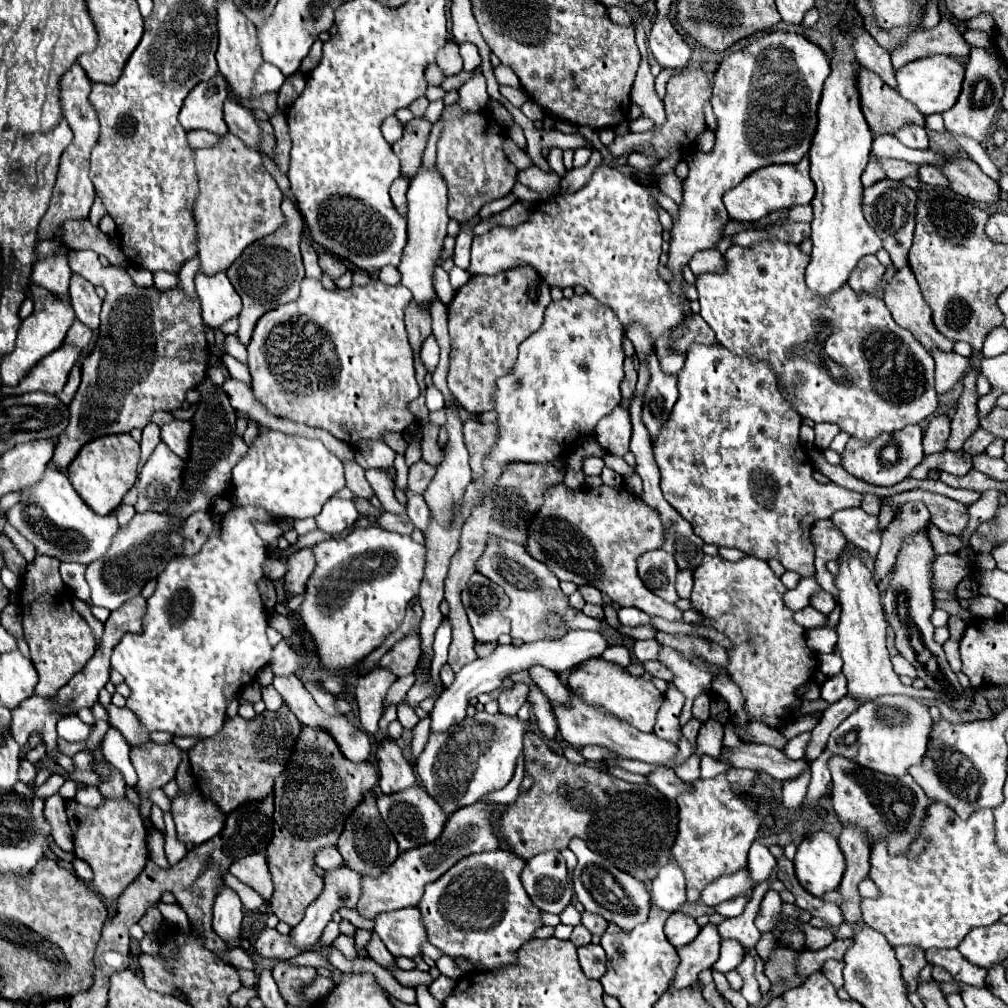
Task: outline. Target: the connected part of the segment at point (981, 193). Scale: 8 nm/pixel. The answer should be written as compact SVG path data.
M965 158L957 162L945 162L939 164L939 168L943 168L945 176L951 182L951 190L955 190L957 194L983 204L999 202L1001 194L997 182L985 176L985 172L981 172L981 168L973 160Z

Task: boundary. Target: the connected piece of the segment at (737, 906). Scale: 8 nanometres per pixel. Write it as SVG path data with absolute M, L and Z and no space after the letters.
M737 896L737 900L727 900L727 902L719 904L719 906L715 906L715 912L725 916L725 918L733 918L733 916L739 916L743 912L745 904L747 904L745 896Z

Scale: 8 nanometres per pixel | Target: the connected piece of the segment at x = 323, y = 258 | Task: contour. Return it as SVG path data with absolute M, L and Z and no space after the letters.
M321 252L321 254L319 254L319 266L321 266L321 270L323 270L327 276L331 276L331 278L339 278L339 276L343 276L343 274L347 272L345 262L339 260L339 258L333 256L333 254L327 254L327 252Z

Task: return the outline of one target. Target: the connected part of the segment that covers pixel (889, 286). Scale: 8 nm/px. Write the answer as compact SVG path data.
M909 266L899 268L899 270L895 272L895 276L891 278L891 282L887 282L887 284L883 286L883 302L885 302L885 306L889 308L893 320L895 320L901 328L913 332L915 340L919 340L929 354L931 354L933 350L953 352L953 344L955 344L955 342L949 340L949 338L945 338L945 336L935 328L935 324L933 324L933 320L931 320L931 308L929 308L927 302L923 300L921 290L919 290L919 286L917 286L917 280L915 280L915 276L913 276L913 272L911 272Z

